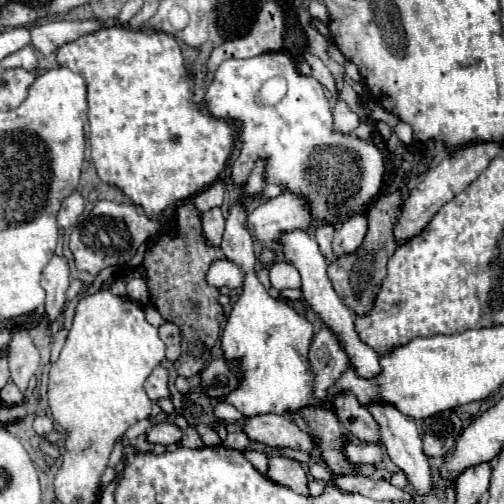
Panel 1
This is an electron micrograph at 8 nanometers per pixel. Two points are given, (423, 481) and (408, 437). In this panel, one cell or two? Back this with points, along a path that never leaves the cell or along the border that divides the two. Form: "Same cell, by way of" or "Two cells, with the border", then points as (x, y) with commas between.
Same cell, by way of (419, 467)

